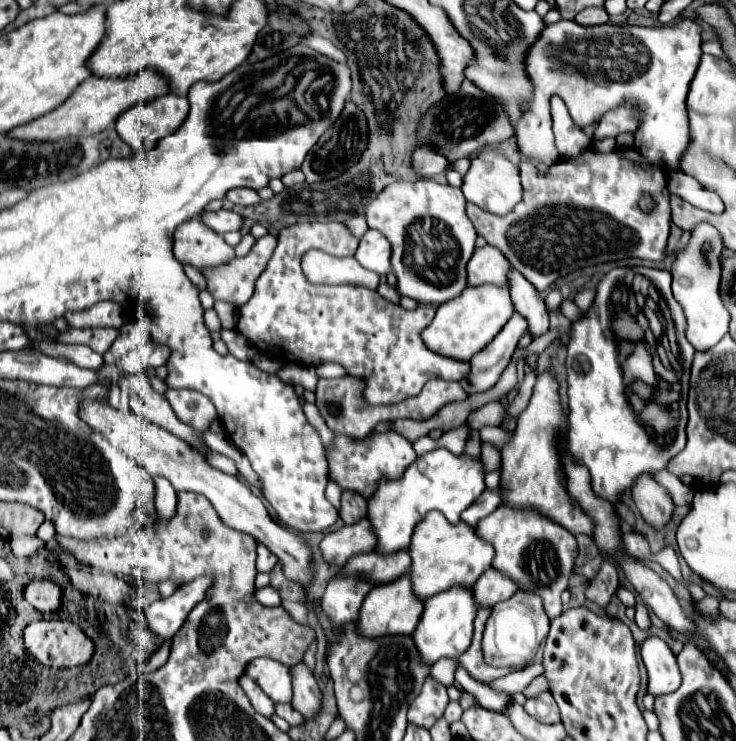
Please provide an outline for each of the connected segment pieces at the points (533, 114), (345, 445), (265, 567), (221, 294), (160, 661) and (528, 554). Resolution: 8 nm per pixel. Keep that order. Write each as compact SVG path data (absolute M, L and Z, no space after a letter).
M693 18L679 20L673 26L629 26L601 24L581 26L573 20L547 24L539 42L527 52L527 76L533 84L533 98L519 102L521 118L517 122L517 146L535 162L551 166L560 156L551 130L551 96L559 96L573 122L579 128L599 122L599 118L617 104L631 100L643 110L643 124L635 134L637 150L661 168L679 170L679 158L687 148L689 122L685 98L699 66L701 24Z
M397 432L371 434L365 440L351 440L349 436L335 436L333 444L325 450L329 464L329 478L343 490L357 492L363 498L375 494L381 480L395 480L403 476L403 470L417 458L413 444Z
M263 544L257 546L257 554L259 554L259 556L257 556L257 570L269 574L269 572L273 570L273 566L277 564L277 558L275 558Z
M267 234L257 240L247 256L233 258L223 266L201 270L207 280L207 292L217 300L231 302L233 306L243 306L251 298L255 290L255 280L265 270L275 246L277 236Z
M165 642L153 656L151 656L151 660L147 662L147 664L143 664L141 666L141 670L145 670L145 672L151 672L151 670L157 670L157 668L161 668L165 662L167 662L167 658L169 658L169 642Z
M499 506L493 514L477 524L477 534L495 546L493 568L509 574L519 588L537 592L543 598L551 620L563 612L561 592L567 588L571 568L577 558L577 540L569 530L535 510Z

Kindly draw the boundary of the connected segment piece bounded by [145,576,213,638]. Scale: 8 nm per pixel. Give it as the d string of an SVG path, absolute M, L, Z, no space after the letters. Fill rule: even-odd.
M201 576L187 584L181 584L173 596L153 602L145 610L149 628L163 638L171 638L183 626L183 622L185 622L187 614L193 610L193 606L205 598L205 594L211 586L213 586L213 578Z

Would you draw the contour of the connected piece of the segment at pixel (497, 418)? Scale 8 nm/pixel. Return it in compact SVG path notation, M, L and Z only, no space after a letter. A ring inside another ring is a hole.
M492 401L481 407L479 410L472 412L467 422L476 430L483 426L502 424L505 419L505 407L499 401Z

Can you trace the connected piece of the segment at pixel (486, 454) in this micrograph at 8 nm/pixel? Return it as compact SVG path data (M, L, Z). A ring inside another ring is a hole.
M481 442L481 454L483 454L483 466L487 472L497 470L501 466L501 452L495 444Z

